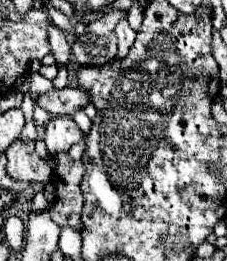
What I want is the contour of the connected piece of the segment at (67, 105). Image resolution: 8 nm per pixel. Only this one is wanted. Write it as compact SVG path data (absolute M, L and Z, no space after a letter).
M51 88L49 92L37 98L37 106L47 110L51 116L73 116L79 108L83 108L91 98L83 94L79 88Z

